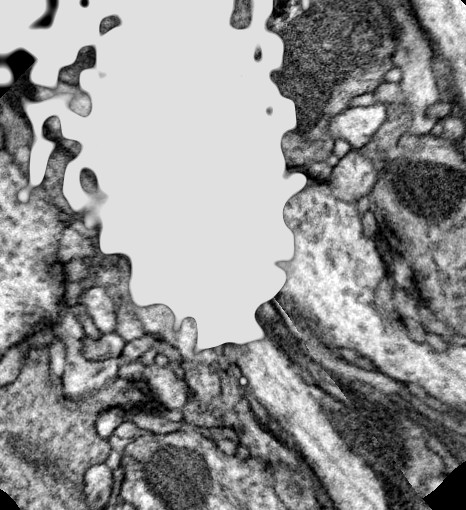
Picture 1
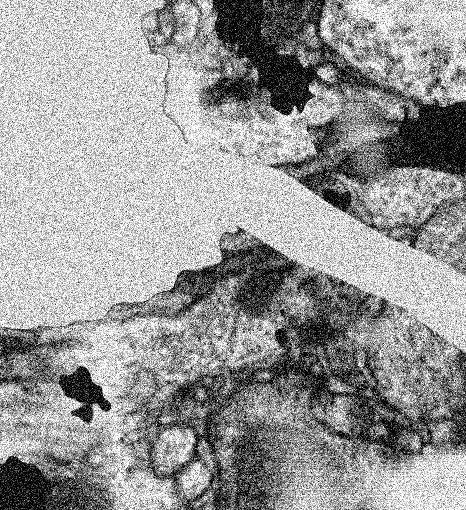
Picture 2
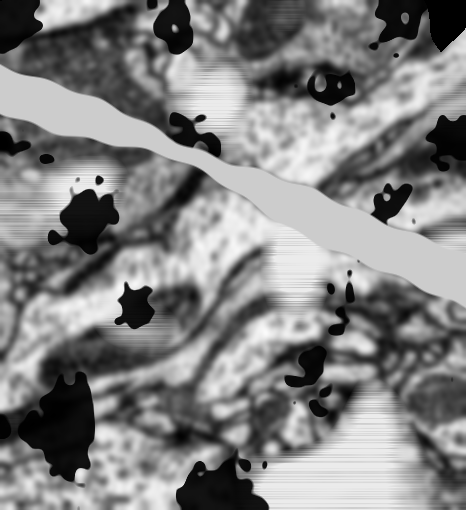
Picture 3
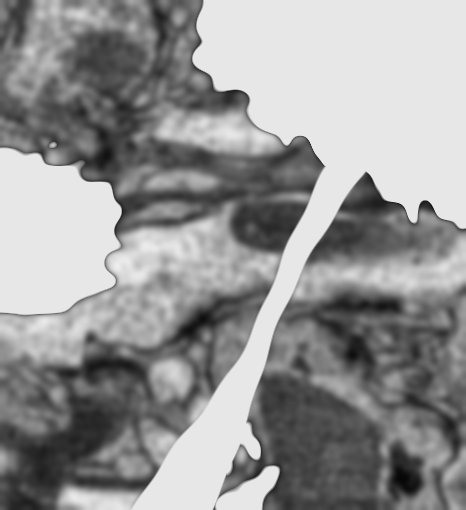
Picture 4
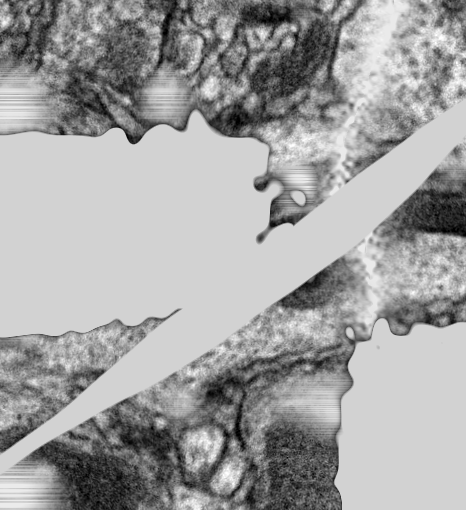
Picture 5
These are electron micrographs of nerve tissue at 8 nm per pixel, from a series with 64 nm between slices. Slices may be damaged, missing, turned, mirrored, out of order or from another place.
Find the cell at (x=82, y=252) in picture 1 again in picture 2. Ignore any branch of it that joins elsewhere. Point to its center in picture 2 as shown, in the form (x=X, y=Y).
(x=394, y=109)

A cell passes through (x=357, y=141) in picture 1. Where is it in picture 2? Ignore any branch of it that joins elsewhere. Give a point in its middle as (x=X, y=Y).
(x=195, y=480)

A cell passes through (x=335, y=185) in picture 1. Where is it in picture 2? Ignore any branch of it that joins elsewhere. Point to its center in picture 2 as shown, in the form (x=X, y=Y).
(x=176, y=447)

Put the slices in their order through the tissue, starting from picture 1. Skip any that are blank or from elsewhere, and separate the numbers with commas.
1, 3, 4, 5, 2

